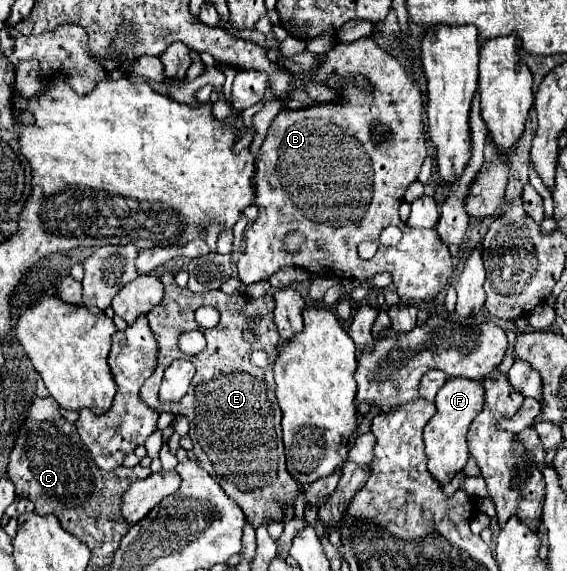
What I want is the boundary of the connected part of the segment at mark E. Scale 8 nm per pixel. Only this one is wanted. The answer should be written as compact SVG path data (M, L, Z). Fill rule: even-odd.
M164 273L162 277L160 277L160 281L164 283L164 303L160 303L160 307L154 307L146 317L148 317L148 321L150 321L150 327L152 327L152 333L154 333L154 337L156 337L156 341L158 341L158 357L156 357L156 369L154 369L154 373L152 373L152 377L140 387L140 397L142 397L142 401L148 405L148 407L152 407L154 411L158 411L158 413L162 413L162 411L166 411L166 413L172 413L172 415L182 415L182 417L186 417L188 419L188 425L190 425L190 439L192 439L192 443L194 443L194 449L192 449L192 453L194 453L194 457L200 461L200 465L220 483L220 487L226 491L226 495L228 497L232 497L238 505L240 505L240 509L246 513L246 517L248 517L248 521L250 521L250 525L254 527L254 529L258 529L260 525L264 525L266 521L282 521L284 519L284 507L294 507L294 501L296 501L296 497L298 497L298 493L300 493L300 487L296 487L296 481L288 475L288 471L286 471L286 459L284 459L284 445L282 445L282 431L280 431L280 419L282 419L282 411L280 411L280 405L278 405L278 401L276 401L276 395L274 395L274 363L276 363L276 355L278 355L278 345L280 345L280 335L278 335L278 329L276 329L276 325L274 325L274 297L272 295L264 295L264 297L260 297L260 299L252 299L252 297L248 297L248 295L226 295L226 293L222 293L222 291L206 291L204 295L196 295L196 293L192 293L192 291L188 291L188 289L182 289L182 287L178 287L176 285L176 281L174 281L174 275L170 275L170 273ZM202 305L212 305L212 307L216 307L218 311L220 311L220 315L222 315L222 319L220 319L220 323L218 323L218 327L214 327L212 331L208 331L208 329L200 329L198 327L198 323L196 323L196 319L194 319L194 311L198 309L198 307L202 307ZM192 329L200 329L202 333L204 333L204 337L206 337L206 341L208 341L208 345L206 345L206 349L204 351L200 351L198 355L192 355L192 357L186 357L186 355L182 355L182 351L178 349L178 337L182 335L182 333L186 333L186 331L192 331ZM254 329L254 333L256 333L256 341L254 343L248 343L248 341L244 341L244 337L242 337L242 333L245 330ZM256 349L262 349L262 351L266 351L268 353L268 365L266 367L256 367L256 365L252 365L252 361L250 361L250 355L252 355L252 351L256 351ZM182 357L186 357L188 361L192 361L194 363L194 367L196 367L196 375L194 375L194 379L192 379L192 385L190 385L190 389L188 389L188 393L184 395L184 399L180 401L180 403L160 403L158 401L158 389L160 389L160 381L162 381L162 373L164 373L164 369L172 363L172 361L176 361L176 359L182 359Z

